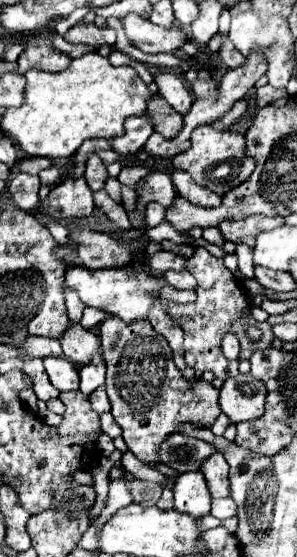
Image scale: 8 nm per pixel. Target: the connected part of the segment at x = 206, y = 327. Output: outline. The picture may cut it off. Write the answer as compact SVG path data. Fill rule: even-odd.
M197 247L195 249L195 255L187 261L187 267L185 267L189 273L195 275L197 279L197 301L191 303L191 305L181 305L181 303L173 303L171 301L171 315L173 317L183 317L183 325L181 329L185 331L185 361L191 369L203 373L203 371L211 371L217 379L225 381L227 377L233 377L235 373L239 373L239 361L229 361L223 357L221 353L221 339L225 333L235 333L241 341L241 353L239 353L239 359L249 359L251 353L255 349L267 349L271 339L273 339L273 333L271 333L271 327L267 323L257 323L251 315L243 315L243 311L249 307L249 299L247 299L247 293L243 291L243 287L239 287L237 279L233 277L233 273L223 265L223 259L217 259L213 257L207 249L203 247ZM247 323L249 325L255 325L263 331L263 337L261 341L253 343L247 339Z

